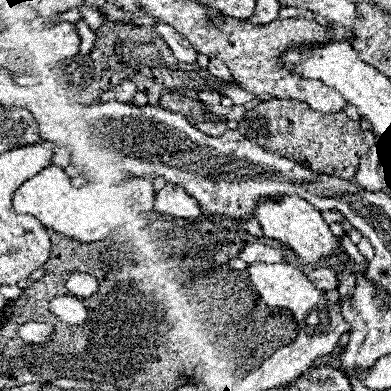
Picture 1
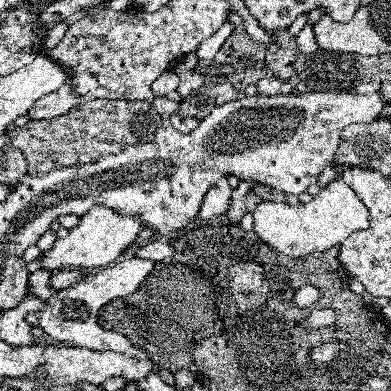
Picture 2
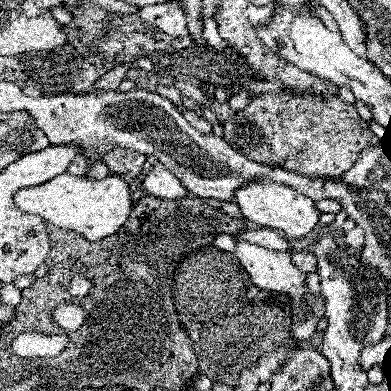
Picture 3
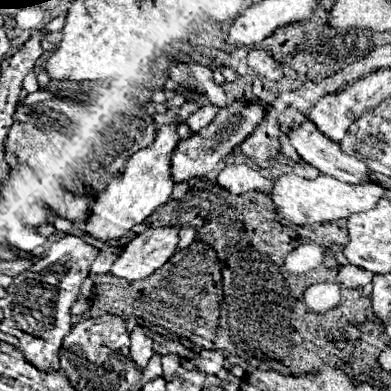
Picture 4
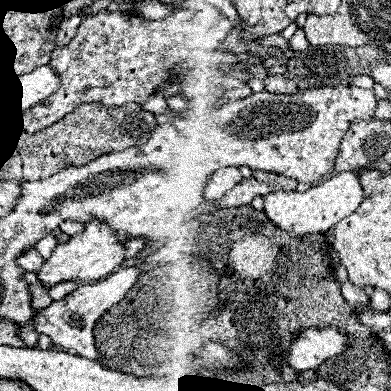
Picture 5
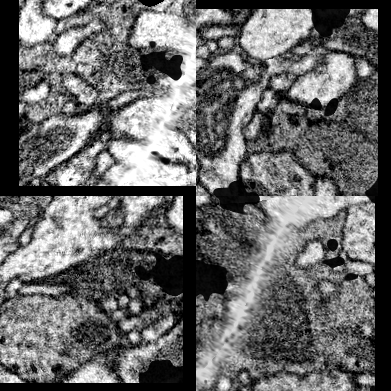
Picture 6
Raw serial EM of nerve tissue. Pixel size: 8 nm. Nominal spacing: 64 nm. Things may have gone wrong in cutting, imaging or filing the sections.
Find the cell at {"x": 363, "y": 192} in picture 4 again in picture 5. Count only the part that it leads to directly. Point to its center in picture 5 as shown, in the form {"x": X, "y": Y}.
{"x": 320, "y": 208}

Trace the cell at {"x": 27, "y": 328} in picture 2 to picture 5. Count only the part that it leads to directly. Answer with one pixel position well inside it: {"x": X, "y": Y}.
{"x": 28, "y": 334}

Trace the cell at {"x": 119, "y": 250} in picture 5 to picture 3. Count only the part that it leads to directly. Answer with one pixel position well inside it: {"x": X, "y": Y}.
{"x": 263, "y": 202}

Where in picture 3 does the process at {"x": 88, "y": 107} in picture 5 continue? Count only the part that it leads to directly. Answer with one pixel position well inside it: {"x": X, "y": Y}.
{"x": 319, "y": 138}

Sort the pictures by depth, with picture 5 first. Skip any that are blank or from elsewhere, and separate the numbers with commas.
5, 2, 1, 3, 6, 4

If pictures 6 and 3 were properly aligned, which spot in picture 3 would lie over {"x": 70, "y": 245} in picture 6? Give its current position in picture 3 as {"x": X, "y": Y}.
{"x": 286, "y": 37}

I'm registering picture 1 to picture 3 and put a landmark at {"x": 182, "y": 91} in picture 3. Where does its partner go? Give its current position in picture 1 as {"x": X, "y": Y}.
{"x": 192, "y": 106}

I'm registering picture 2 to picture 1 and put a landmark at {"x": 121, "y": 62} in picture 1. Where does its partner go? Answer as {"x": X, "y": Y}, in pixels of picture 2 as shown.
{"x": 273, "y": 58}

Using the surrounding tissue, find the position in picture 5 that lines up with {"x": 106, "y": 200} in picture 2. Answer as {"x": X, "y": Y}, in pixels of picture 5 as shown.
{"x": 102, "y": 205}

